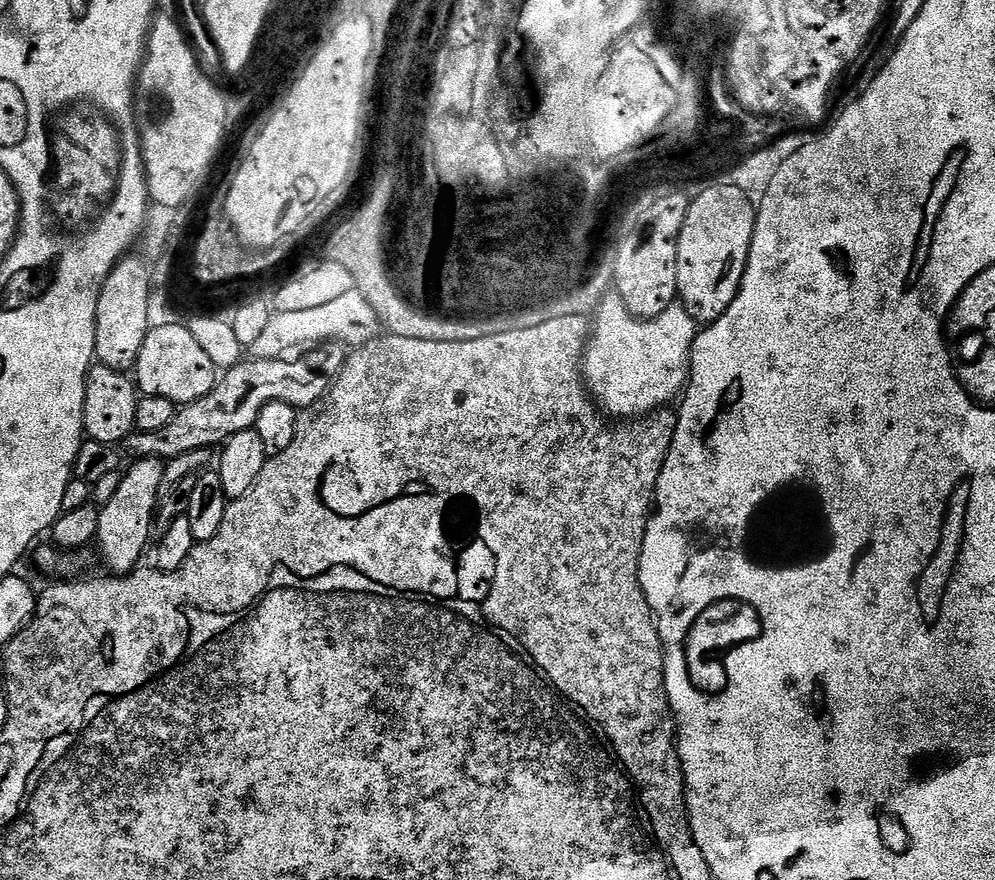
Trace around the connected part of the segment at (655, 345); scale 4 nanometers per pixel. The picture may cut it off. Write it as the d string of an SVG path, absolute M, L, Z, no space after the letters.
M609 294L597 306L594 319L594 331L589 335L588 347L584 349L582 357L582 375L592 399L613 421L631 422L650 416L671 405L671 400L675 401L683 393L688 382L692 343L698 331L697 320L684 305L680 302L671 304L662 314L658 314L656 320L639 320L630 314L630 310L626 310L620 296Z

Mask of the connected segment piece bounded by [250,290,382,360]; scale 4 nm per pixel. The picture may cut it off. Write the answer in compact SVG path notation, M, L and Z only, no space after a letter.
M353 290L342 294L342 298L337 298L334 302L326 302L326 306L318 306L311 310L273 311L270 323L266 330L262 330L258 342L250 345L250 352L258 360L279 360L297 350L319 346L325 342L343 342L348 346L359 346L375 340L381 332L382 325L374 314L374 306L366 302L360 291Z

